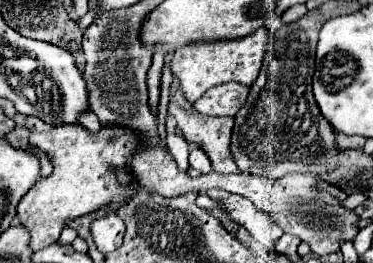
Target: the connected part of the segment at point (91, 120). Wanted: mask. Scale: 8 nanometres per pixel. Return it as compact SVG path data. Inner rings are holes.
M85 110L85 112L79 114L79 124L89 126L89 130L99 130L101 128L101 122L97 120L97 116L91 110Z

